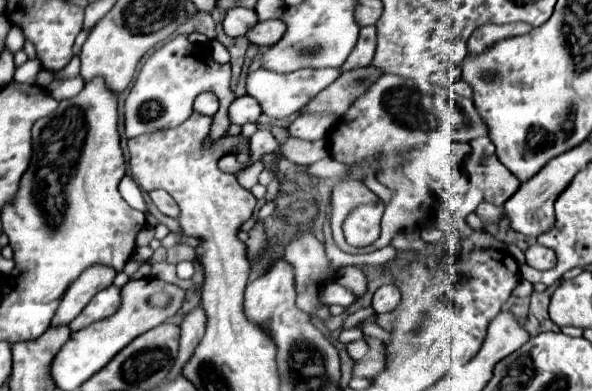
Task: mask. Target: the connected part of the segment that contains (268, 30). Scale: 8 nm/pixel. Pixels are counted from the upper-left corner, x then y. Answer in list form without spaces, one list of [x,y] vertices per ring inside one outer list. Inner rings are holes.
[[[266,20],[266,22],[258,22],[258,26],[252,28],[246,38],[258,46],[272,46],[284,36],[284,32],[286,32],[286,24],[282,20]]]

